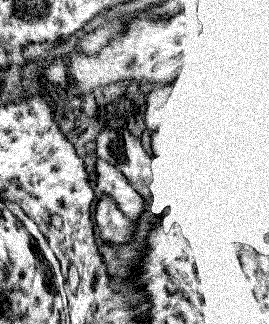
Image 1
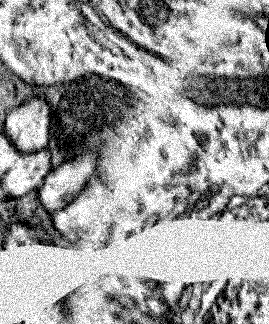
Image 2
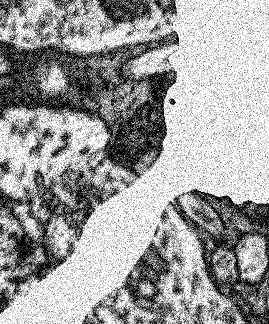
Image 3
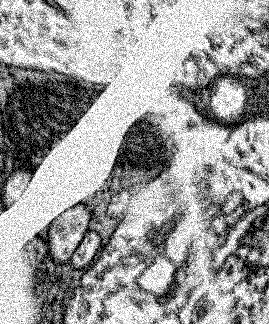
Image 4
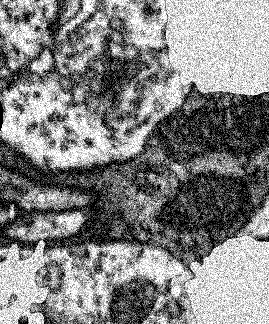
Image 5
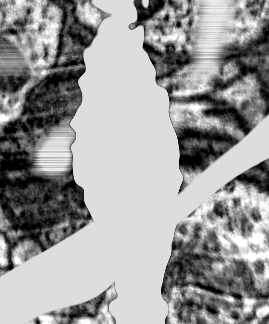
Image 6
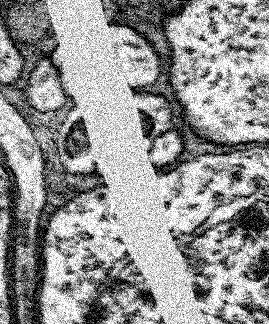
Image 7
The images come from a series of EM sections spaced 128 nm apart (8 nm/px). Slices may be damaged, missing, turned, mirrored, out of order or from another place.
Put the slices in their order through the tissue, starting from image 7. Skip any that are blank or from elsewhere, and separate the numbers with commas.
7, 1, 2, 4, 3, 5, 6

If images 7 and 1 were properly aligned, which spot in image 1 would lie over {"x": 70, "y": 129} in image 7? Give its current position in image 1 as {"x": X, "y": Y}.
{"x": 114, "y": 122}

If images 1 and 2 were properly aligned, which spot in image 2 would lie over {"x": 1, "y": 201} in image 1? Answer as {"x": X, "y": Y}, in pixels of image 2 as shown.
{"x": 212, "y": 212}

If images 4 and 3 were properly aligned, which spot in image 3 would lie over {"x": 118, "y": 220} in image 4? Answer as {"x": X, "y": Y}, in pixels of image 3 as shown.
{"x": 188, "y": 224}

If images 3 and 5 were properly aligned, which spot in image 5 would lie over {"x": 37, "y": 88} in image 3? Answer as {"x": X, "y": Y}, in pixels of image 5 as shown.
{"x": 55, "y": 204}

